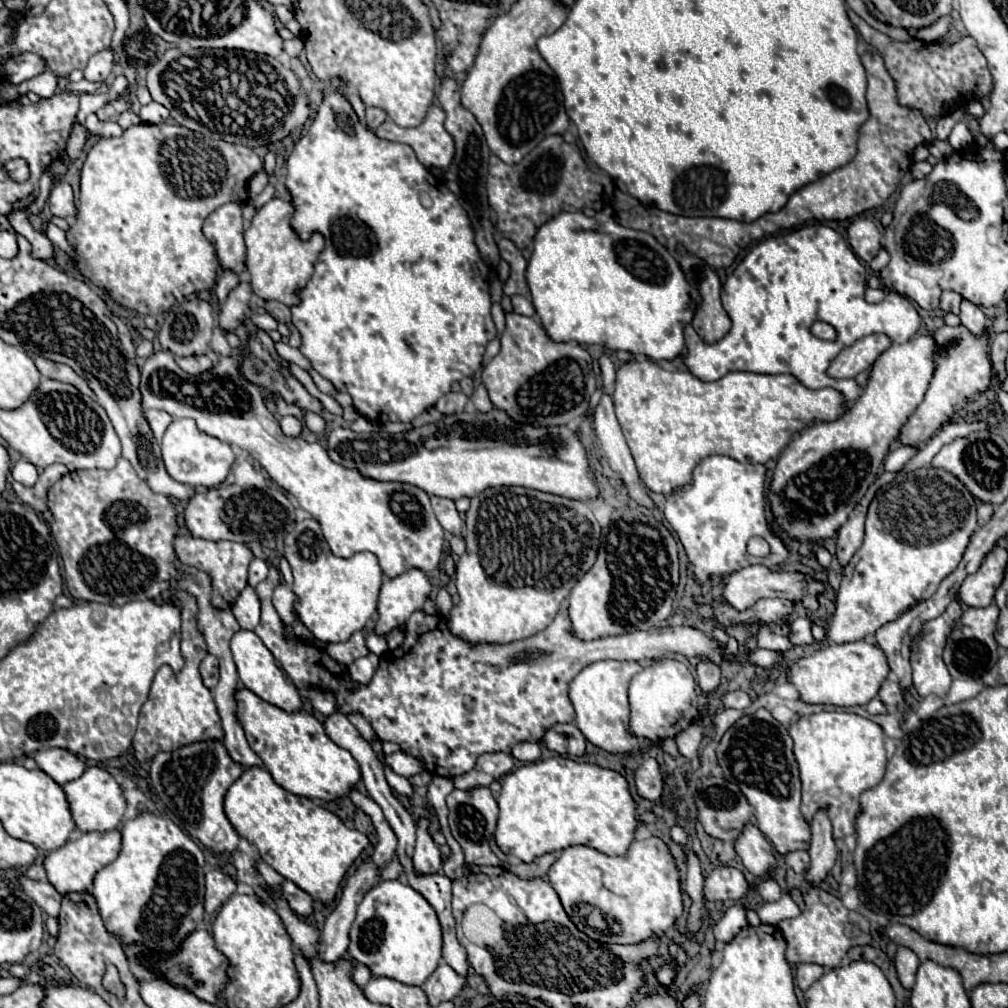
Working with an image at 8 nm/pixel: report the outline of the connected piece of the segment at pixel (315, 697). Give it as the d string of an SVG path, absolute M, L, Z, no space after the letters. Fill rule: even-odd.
M302 691L304 697L308 697L314 705L314 709L318 709L322 715L332 715L338 711L336 705L336 695L332 695L332 691L324 691L324 693L316 693L316 691Z

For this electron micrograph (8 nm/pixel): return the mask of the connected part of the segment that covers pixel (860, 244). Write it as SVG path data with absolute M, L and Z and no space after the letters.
M856 219L848 227L848 243L852 251L866 263L870 263L880 251L880 231L870 219Z

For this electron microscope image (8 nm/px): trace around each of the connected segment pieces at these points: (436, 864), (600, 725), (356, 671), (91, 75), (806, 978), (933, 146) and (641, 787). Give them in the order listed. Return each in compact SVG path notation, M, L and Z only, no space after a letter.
M420 819L418 821L418 839L416 839L416 849L412 855L412 869L416 875L434 875L442 867L440 851L438 845L432 841L428 833L428 821Z
M596 661L584 667L570 683L570 701L576 709L576 725L584 733L584 737L616 755L630 757L634 753L648 753L652 749L652 741L640 739L632 735L628 719L630 719L630 707L628 707L628 683L642 667L634 661Z
M370 653L370 655L362 657L362 659L356 659L356 661L348 667L350 677L352 677L354 683L358 683L358 685L368 685L368 683L372 681L376 669L378 669L378 663L380 663L380 657L374 655L374 653Z
M108 47L108 49L92 55L92 59L88 61L88 65L84 69L84 77L88 81L106 81L106 77L112 73L112 69L114 69L114 51Z
M802 963L796 967L796 983L802 991L806 991L816 979L820 979L820 975L824 975L824 967L820 967L820 965Z
M934 139L934 141L928 145L928 149L930 149L930 153L932 153L934 159L942 159L942 157L948 157L948 155L954 153L952 145L950 145L948 141L940 141L940 139Z
M650 757L644 759L644 763L634 773L634 781L640 797L648 801L658 801L662 797L664 781L662 781L662 773L656 759L650 759Z

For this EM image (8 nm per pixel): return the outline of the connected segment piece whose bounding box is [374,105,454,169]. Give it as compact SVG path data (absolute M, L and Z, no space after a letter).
M432 105L428 109L426 119L418 127L404 129L388 119L374 133L380 139L410 145L424 167L446 169L454 157L454 141L444 129L444 119L446 119L444 111Z

